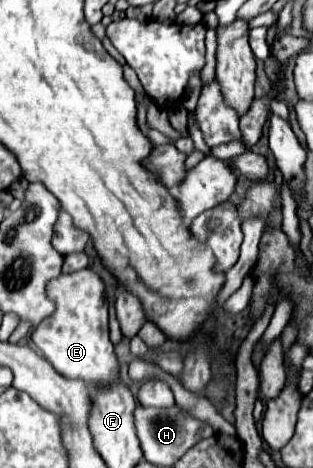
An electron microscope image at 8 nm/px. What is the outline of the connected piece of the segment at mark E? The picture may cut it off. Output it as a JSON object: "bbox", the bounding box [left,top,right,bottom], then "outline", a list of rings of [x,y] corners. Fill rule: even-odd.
{"bbox":[31,268,119,386],"outline":[[[89,268],[59,274],[47,284],[47,298],[55,302],[55,312],[31,330],[31,342],[57,368],[57,372],[67,378],[81,378],[91,386],[115,380],[119,362],[115,348],[109,342],[109,314],[107,306],[103,306],[105,286],[101,278]]]}

